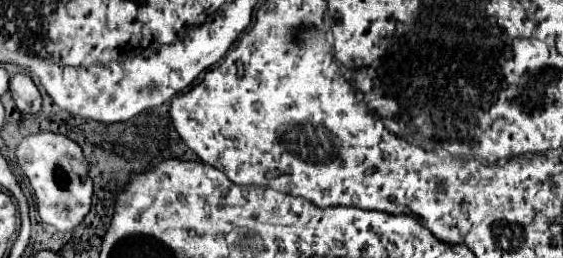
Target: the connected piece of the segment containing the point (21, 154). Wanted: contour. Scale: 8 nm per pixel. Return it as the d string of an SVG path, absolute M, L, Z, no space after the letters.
M40 132L20 142L16 158L30 178L40 218L60 232L76 230L92 206L92 178L88 176L88 162L82 156L82 148L62 134Z

